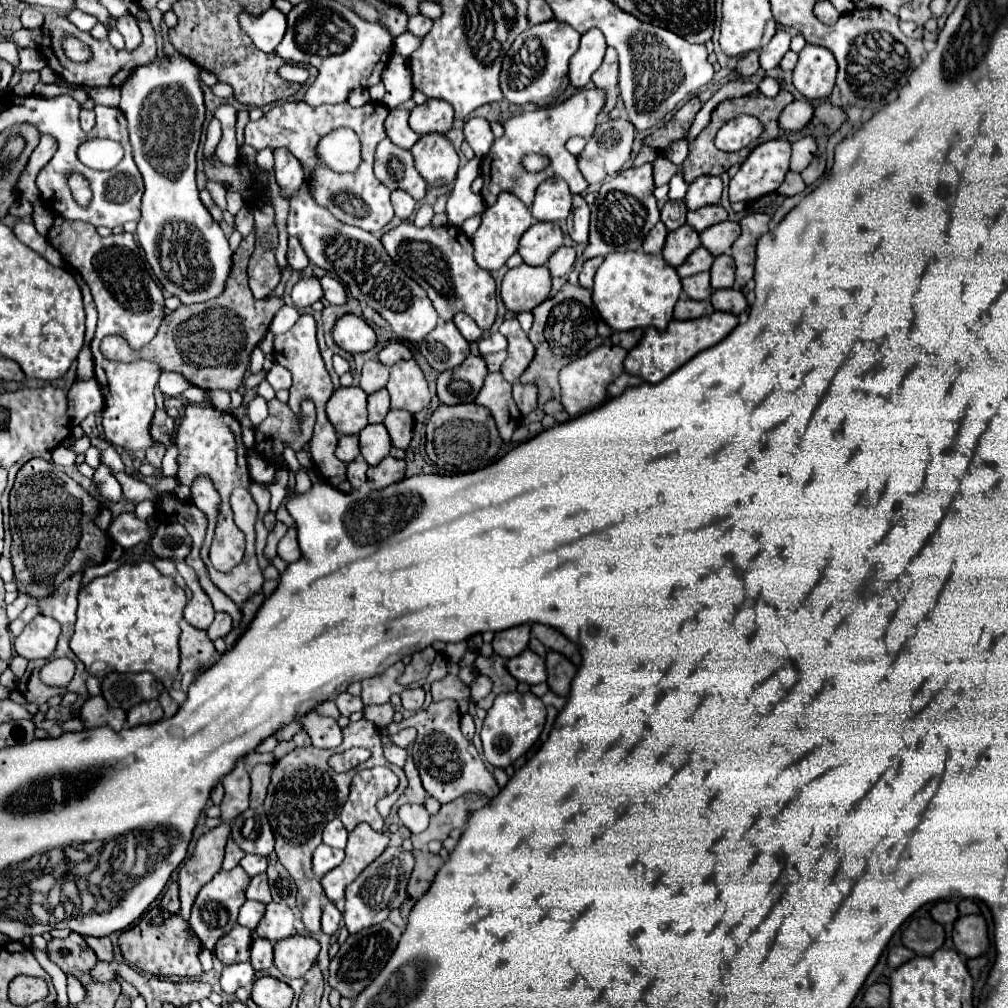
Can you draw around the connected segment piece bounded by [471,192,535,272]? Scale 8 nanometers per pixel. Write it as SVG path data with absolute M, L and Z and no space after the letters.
M503 192L503 194L497 198L497 202L483 212L483 222L481 222L481 226L477 228L477 232L471 236L471 244L473 244L473 248L475 248L475 252L473 252L475 262L477 262L481 268L489 270L489 272L499 270L499 268L507 262L507 258L517 252L519 238L521 238L523 232L527 232L529 226L533 226L533 224L535 224L535 218L531 216L529 208L527 208L517 196L513 196L513 194L509 194L509 192Z

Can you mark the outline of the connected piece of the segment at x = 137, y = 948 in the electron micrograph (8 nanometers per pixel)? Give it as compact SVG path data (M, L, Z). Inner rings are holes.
M171 884L159 902L151 906L135 926L125 930L119 938L121 952L125 960L129 960L133 966L137 966L143 972L149 972L153 976L179 976L179 978L199 978L203 974L201 962L197 958L197 952L201 950L201 942L195 940L195 936L187 930L187 922L179 914L179 894L177 884Z

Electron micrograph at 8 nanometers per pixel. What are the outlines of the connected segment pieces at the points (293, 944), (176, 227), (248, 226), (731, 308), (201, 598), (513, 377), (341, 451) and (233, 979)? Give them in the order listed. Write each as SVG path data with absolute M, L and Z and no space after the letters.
M289 936L275 944L275 966L287 978L303 978L315 964L319 944L311 936Z
M185 56L155 60L137 68L131 78L121 86L121 106L129 124L129 140L133 146L133 158L145 180L145 194L141 206L141 220L137 236L141 248L147 254L155 276L167 292L177 296L183 304L217 298L223 294L227 276L231 272L231 248L221 226L211 218L207 208L199 200L195 184L195 152L199 146L205 106L199 84L199 68Z
M243 206L241 210L239 210L239 214L235 216L235 220L237 220L237 230L241 232L241 236L245 238L245 236L249 236L251 234L251 230L253 230L253 216L251 216L251 208L249 206Z
M727 288L727 290L715 290L711 296L711 304L715 310L741 314L747 310L745 294L739 288Z
M183 560L181 562L175 562L175 564L177 564L179 574L185 578L187 586L193 592L193 598L189 600L189 604L185 608L185 620L189 624L193 624L195 628L199 628L199 630L207 630L211 626L211 620L215 618L213 604L211 604L209 596L203 592L203 588L199 586L199 580L197 580L195 572Z
M515 316L507 318L507 320L501 324L499 332L501 332L503 336L507 336L507 340L509 340L509 346L507 346L507 354L509 354L509 356L507 356L507 360L503 362L501 372L503 372L503 378L513 384L513 382L519 380L519 376L523 374L523 370L529 366L531 358L535 356L535 348L533 348L533 344L531 344L529 336L521 330L519 320L517 320Z
M339 436L339 444L337 444L337 458L341 462L351 462L357 458L357 452L359 452L359 442L357 442L357 436Z
M249 962L225 966L221 974L221 988L227 994L235 994L237 988L249 988L255 982L255 970Z

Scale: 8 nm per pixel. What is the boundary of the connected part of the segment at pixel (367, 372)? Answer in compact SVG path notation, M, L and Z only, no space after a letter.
M369 360L365 362L363 370L361 370L361 380L359 386L367 392L373 394L377 390L381 390L389 380L389 368L385 364L381 364L379 360Z

